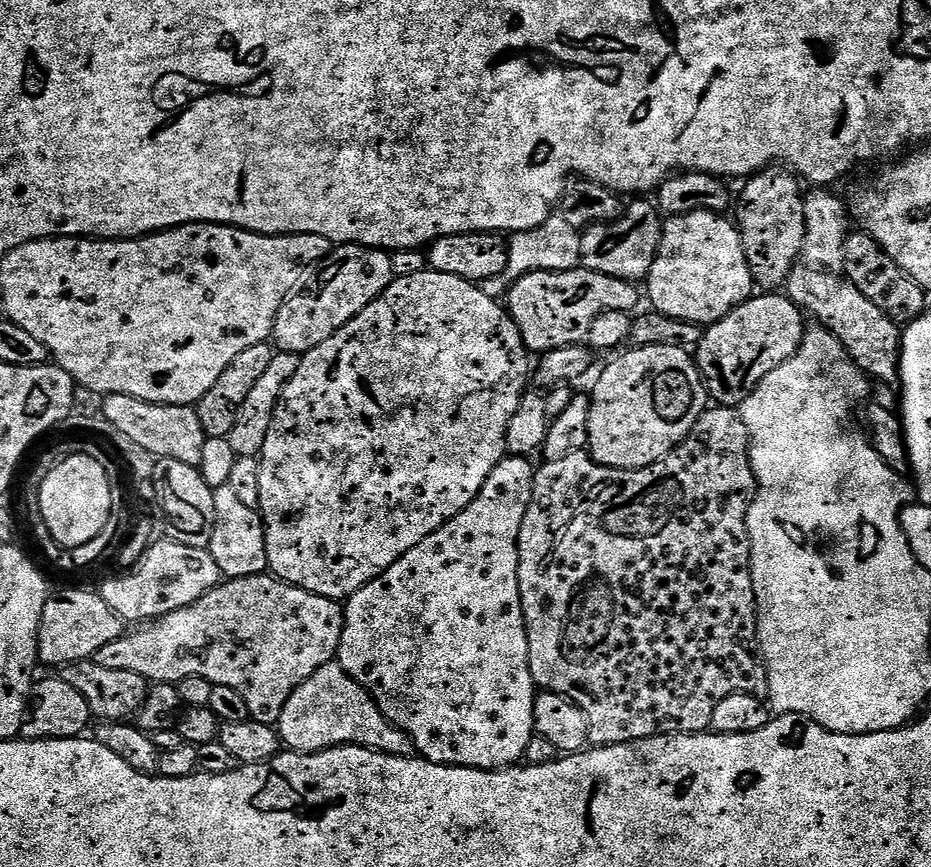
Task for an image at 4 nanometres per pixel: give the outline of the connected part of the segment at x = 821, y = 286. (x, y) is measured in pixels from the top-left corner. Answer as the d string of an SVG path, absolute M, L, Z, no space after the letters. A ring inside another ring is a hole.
M816 266L809 269L808 276L793 274L788 277L788 299L800 305L805 313L813 312L824 323L821 325L833 332L865 376L873 381L895 385L900 378L901 325L878 310L878 306L874 306L874 302L870 302L870 298L866 298L866 294L862 294L862 290L843 275L835 276L835 271L821 270Z

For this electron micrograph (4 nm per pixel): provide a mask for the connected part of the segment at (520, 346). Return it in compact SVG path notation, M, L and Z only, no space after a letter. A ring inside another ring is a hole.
M433 270L425 271L412 272L409 276L397 275L387 290L374 302L370 302L370 306L366 306L366 310L362 310L362 314L358 314L353 320L346 322L346 326L342 326L342 330L338 330L333 336L326 338L326 342L322 342L314 350L310 350L300 356L298 370L294 374L294 378L290 378L290 382L284 387L284 393L280 395L280 401L272 419L270 434L266 434L266 442L262 446L258 457L260 477L262 478L262 498L260 499L258 511L264 517L268 566L271 575L275 576L277 580L283 580L286 584L298 586L310 594L318 594L322 598L330 598L337 602L347 601L349 596L353 596L358 590L362 590L362 586L366 586L371 580L381 576L390 565L398 562L398 558L402 558L407 552L414 550L414 546L418 546L430 534L437 532L438 529L446 522L450 522L459 512L466 510L466 506L470 506L470 502L474 502L474 498L482 490L482 486L486 486L486 478L490 478L494 466L498 466L506 458L508 451L506 446L506 430L510 426L510 418L514 418L514 410L518 410L518 402L523 398L526 389L529 387L528 359L530 359L530 353L522 342L522 334L515 322L512 321L511 316L508 315L505 305L501 301L499 304L498 301L491 300L480 289L482 287L479 283L463 280L463 278L456 277L454 274L438 273Z

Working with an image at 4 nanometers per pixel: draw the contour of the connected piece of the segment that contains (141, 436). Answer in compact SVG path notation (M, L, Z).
M110 394L103 397L103 419L107 420L114 430L122 430L126 438L130 438L137 446L150 450L150 454L159 459L174 458L174 462L186 462L186 466L199 468L202 462L202 448L206 446L208 435L202 430L202 422L198 422L195 407L186 404L151 404L138 398L130 398L130 394Z

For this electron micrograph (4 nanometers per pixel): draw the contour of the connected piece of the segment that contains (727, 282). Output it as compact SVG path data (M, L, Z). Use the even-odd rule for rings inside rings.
M687 212L681 216L668 216L662 224L660 249L646 277L647 284L646 296L652 299L651 307L655 311L701 326L717 324L723 316L751 300L754 295L754 281L746 262L739 228L727 215L718 212Z

